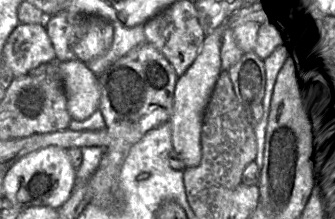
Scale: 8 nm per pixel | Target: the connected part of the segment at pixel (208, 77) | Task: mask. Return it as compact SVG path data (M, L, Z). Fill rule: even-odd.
M225 22L207 32L196 59L187 71L178 77L175 87L173 112L169 120L172 125L172 150L185 163L186 168L197 166L201 160L203 114L222 71L221 44L224 30Z

